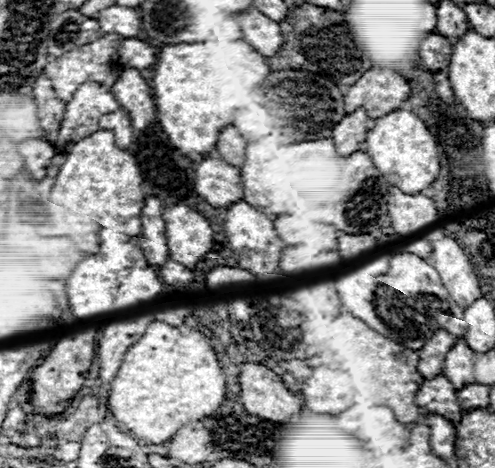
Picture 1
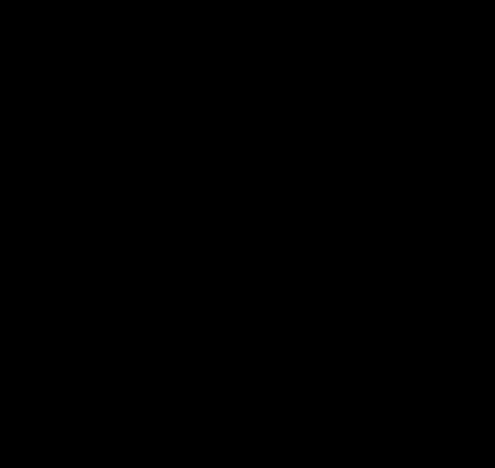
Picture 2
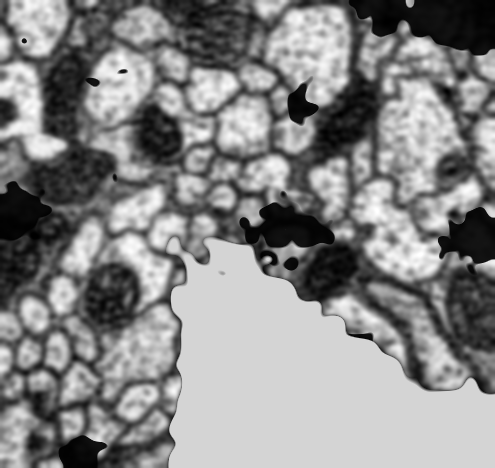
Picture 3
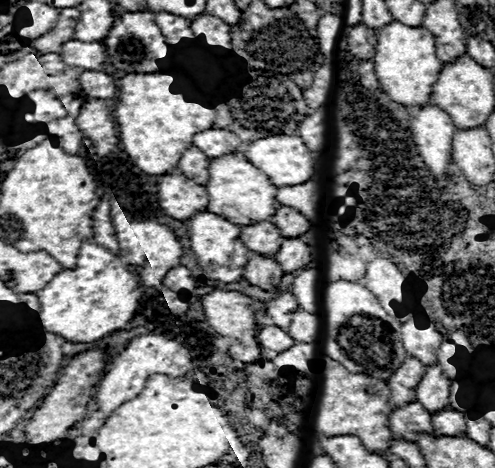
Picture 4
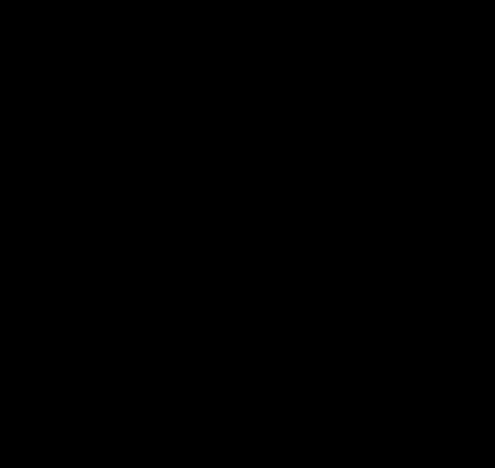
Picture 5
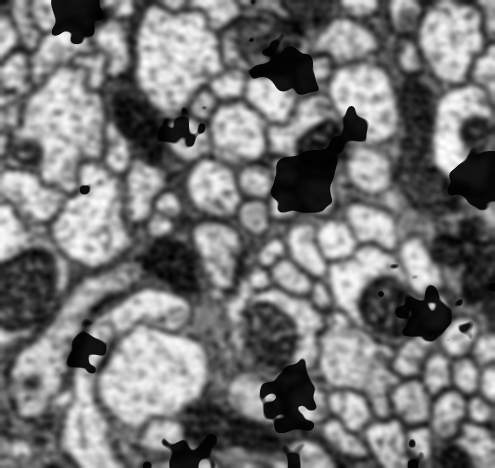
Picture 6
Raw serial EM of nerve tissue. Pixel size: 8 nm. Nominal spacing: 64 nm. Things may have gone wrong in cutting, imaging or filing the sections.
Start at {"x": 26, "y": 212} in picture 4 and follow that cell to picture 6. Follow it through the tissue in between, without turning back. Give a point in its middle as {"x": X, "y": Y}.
{"x": 62, "y": 122}

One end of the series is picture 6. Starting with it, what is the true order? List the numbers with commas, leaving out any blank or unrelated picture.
6, 3, 1, 4

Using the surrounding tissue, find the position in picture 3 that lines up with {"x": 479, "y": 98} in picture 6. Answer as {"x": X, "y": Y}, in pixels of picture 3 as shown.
{"x": 4, "y": 79}

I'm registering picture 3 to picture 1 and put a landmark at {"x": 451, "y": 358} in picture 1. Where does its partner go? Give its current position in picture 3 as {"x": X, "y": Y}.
{"x": 66, "y": 335}

